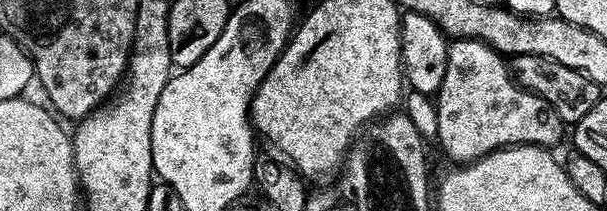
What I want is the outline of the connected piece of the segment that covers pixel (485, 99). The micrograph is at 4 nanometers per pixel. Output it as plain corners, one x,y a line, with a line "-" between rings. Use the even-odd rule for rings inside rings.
453,39
449,44
449,52
447,53
447,73
443,75
443,85
435,96
435,106
437,109
437,133
436,142
441,142
441,147
454,160
457,165
466,163
475,163
478,159
482,159
485,155
489,155
493,151
502,151
504,147
516,147
523,143
530,143
533,147
552,148
552,143
557,143
561,139
561,130
563,124
559,113
555,113
555,109
551,109
551,105
547,105
547,101
543,101
541,95
536,95
530,91
523,90
518,87
516,79
511,74
511,67
508,62
493,47
488,47
483,41
478,39

